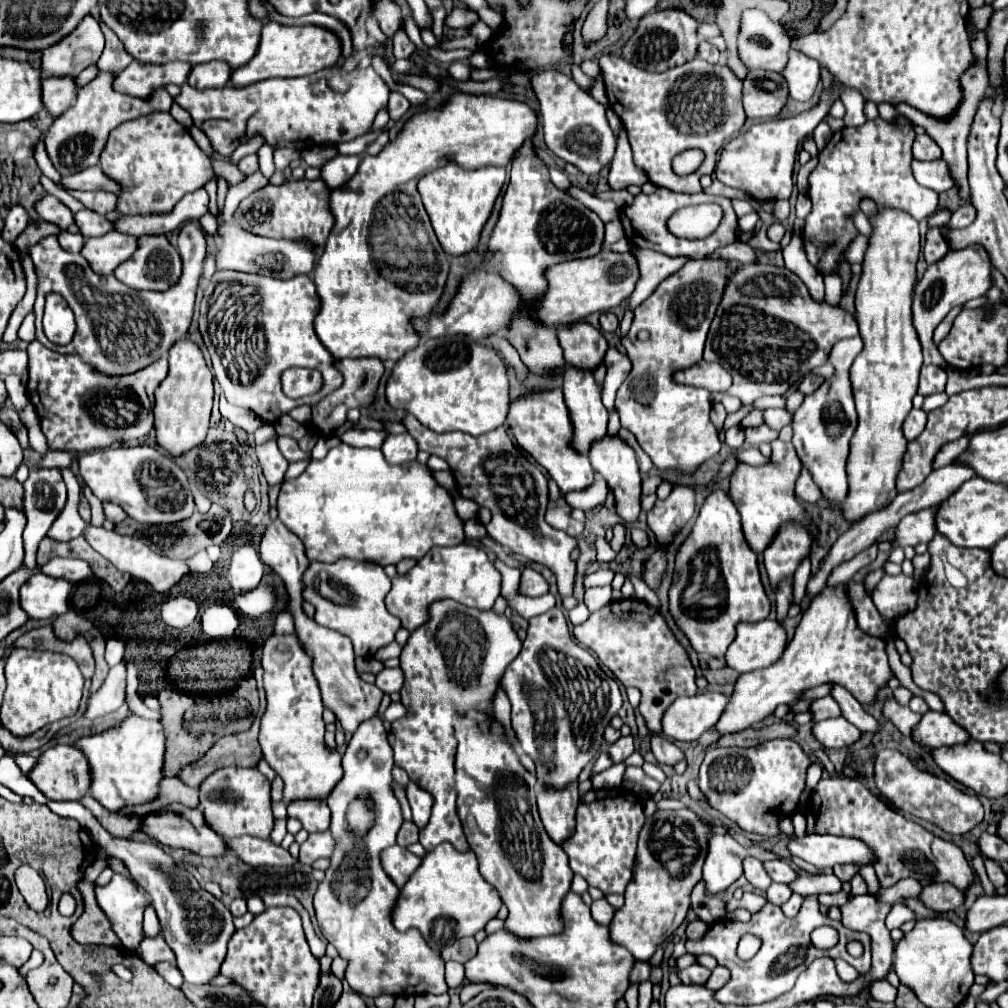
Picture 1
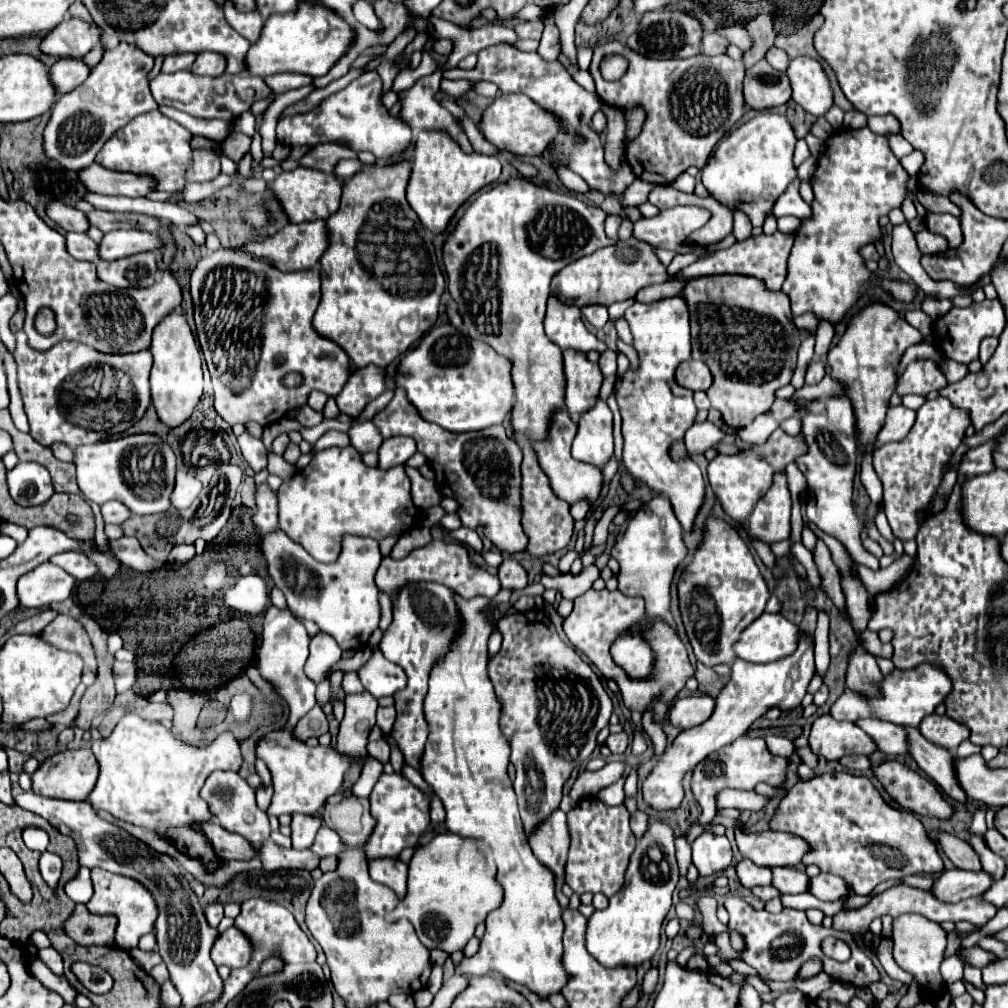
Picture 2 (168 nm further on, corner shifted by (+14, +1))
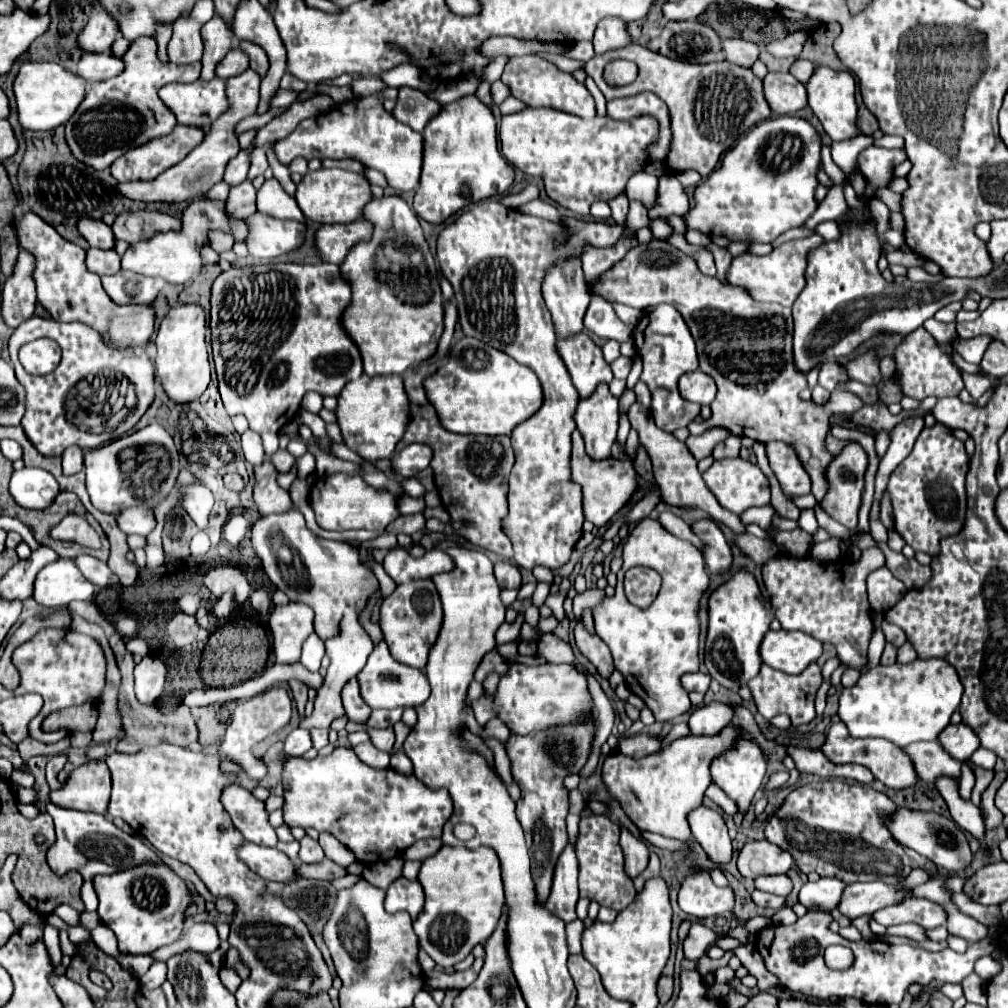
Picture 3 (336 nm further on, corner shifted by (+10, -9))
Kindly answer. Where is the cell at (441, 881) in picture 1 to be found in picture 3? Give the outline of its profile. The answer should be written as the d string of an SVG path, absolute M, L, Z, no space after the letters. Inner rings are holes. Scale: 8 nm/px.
M443 845L433 857L423 861L419 881L427 901L423 913L413 921L419 947L441 967L453 967L463 961L477 943L489 939L495 931L505 905L501 863L491 847L475 851L467 847Z

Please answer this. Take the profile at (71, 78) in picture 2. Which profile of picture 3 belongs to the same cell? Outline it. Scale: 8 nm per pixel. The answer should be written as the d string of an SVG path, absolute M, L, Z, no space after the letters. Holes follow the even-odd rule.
M85 51L77 65L77 73L89 81L101 81L101 79L115 77L123 69L125 69L125 61L121 57L115 57L111 51L103 51L103 53Z

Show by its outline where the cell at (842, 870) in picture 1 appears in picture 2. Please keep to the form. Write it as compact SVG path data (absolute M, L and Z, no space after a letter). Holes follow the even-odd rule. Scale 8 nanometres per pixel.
M825 773L805 783L795 783L771 821L773 831L789 831L805 837L813 845L813 853L805 857L805 865L815 863L823 873L845 879L857 895L869 895L879 883L887 879L899 879L905 875L935 875L943 871L943 857L933 839L929 839L921 821L909 811L897 811L889 807L879 791L867 777L855 777L849 773Z

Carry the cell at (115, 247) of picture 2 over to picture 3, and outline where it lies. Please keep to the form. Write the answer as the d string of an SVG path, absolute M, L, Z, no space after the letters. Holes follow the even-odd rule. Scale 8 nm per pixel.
M201 197L191 201L183 213L181 213L181 229L179 231L167 231L167 233L159 233L153 239L147 241L139 241L133 243L125 255L121 257L121 267L145 277L161 277L167 283L187 283L193 281L203 267L201 261L201 247L209 245L209 231L223 231L233 235L235 241L245 243L247 235L249 235L249 227L243 219L233 219L227 217L225 213L225 201L217 201L217 199L209 199L209 197Z

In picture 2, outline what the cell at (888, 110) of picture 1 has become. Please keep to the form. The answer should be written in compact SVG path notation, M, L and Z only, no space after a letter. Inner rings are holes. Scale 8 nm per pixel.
M891 114L868 117L867 125L872 132L878 135L886 135L887 133L900 133L900 124L898 120Z

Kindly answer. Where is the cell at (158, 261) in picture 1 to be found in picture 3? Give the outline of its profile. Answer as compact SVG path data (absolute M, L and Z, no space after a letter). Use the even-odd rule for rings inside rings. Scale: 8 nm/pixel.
M119 271L111 277L101 277L101 281L103 289L117 305L149 305L157 295L153 279L133 275L129 271Z

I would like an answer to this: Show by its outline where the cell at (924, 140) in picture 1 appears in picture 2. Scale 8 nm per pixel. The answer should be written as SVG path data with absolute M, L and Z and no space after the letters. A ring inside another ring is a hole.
M913 151L911 155L907 155L907 157L901 159L901 165L905 167L905 171L907 171L911 177L915 177L915 175L919 173L919 169L923 167L923 161L925 161L923 157L925 157L925 155L923 155L921 151Z

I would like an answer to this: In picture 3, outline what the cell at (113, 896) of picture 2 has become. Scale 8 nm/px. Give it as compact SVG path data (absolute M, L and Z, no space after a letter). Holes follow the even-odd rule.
M163 861L143 863L113 875L97 875L93 879L99 897L99 917L115 933L119 951L151 953L179 939L187 919L193 915L195 899L187 883L175 875Z

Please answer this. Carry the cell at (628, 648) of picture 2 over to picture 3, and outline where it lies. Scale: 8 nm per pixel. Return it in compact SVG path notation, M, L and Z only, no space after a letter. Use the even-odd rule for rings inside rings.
M643 519L623 545L623 567L617 573L613 597L603 597L593 609L597 635L613 653L615 667L623 673L631 693L639 695L657 721L673 721L691 709L681 675L699 671L699 603L709 591L709 573L703 553L689 541L671 535L659 521ZM635 565L645 565L663 577L657 603L645 609L631 605L623 591L623 575Z

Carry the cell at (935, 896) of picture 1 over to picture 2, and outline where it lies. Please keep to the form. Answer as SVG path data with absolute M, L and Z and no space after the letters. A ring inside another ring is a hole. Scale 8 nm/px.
M961 869L943 871L933 883L933 897L943 903L957 903L969 897L979 897L993 881L987 873L969 873Z

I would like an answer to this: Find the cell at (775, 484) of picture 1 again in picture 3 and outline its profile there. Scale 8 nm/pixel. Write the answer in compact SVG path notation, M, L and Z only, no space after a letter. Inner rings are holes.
M741 457L715 461L703 473L703 479L705 479L709 491L717 497L719 505L733 511L733 513L737 513L737 515L741 511L745 511L747 507L769 503L769 481L767 481L767 477L763 475L763 471L757 465L753 465L753 463L749 463L749 461L741 459Z

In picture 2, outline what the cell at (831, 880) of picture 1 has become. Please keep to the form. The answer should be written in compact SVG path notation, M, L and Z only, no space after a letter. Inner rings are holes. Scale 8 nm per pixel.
M819 873L817 877L809 879L809 893L813 893L821 901L835 901L839 897L849 895L847 883L841 877L829 875L829 873Z

